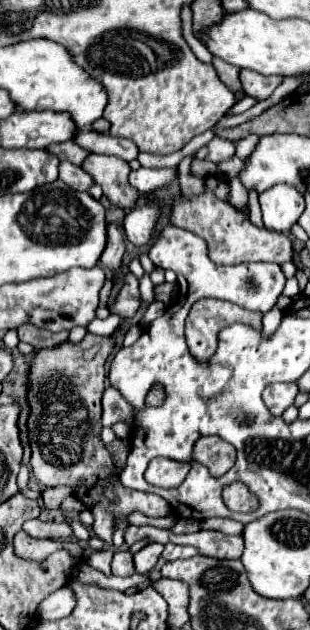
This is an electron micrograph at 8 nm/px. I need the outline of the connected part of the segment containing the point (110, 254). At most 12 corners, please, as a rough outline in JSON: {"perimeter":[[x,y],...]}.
{"perimeter":[[108,226],[108,244],[100,264],[114,274],[122,266],[122,228]]}

